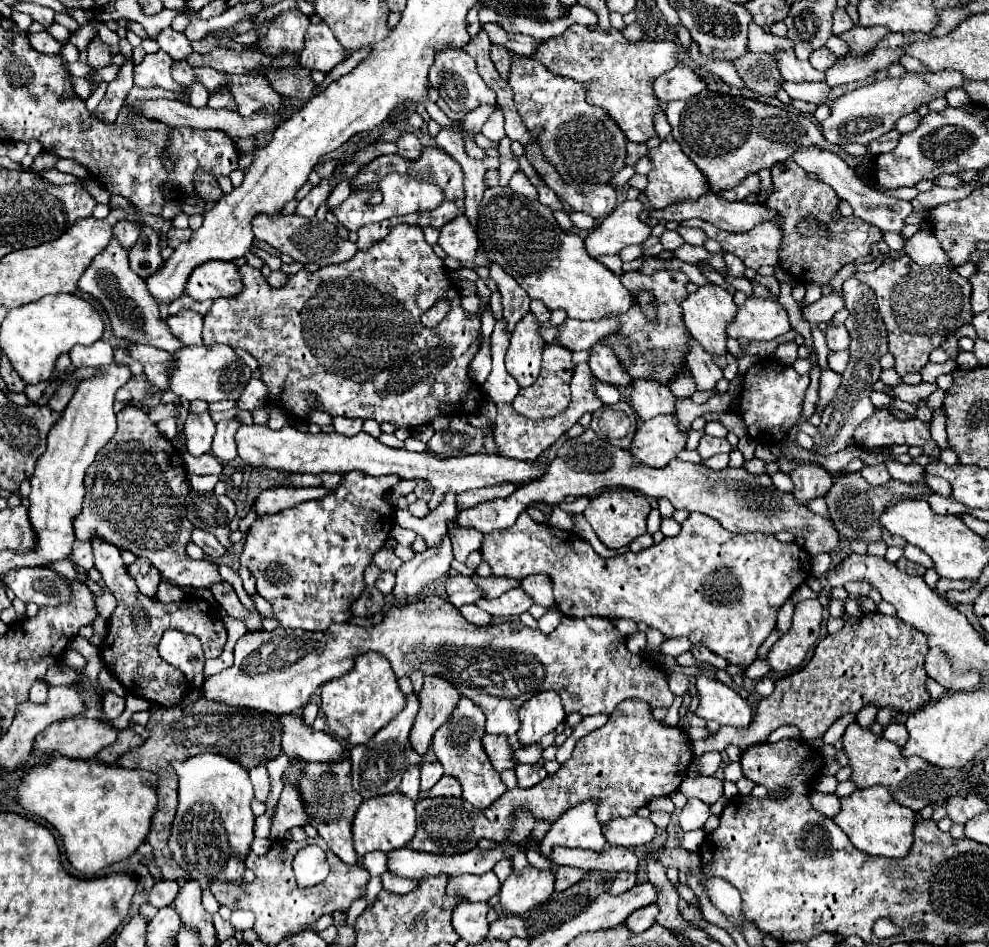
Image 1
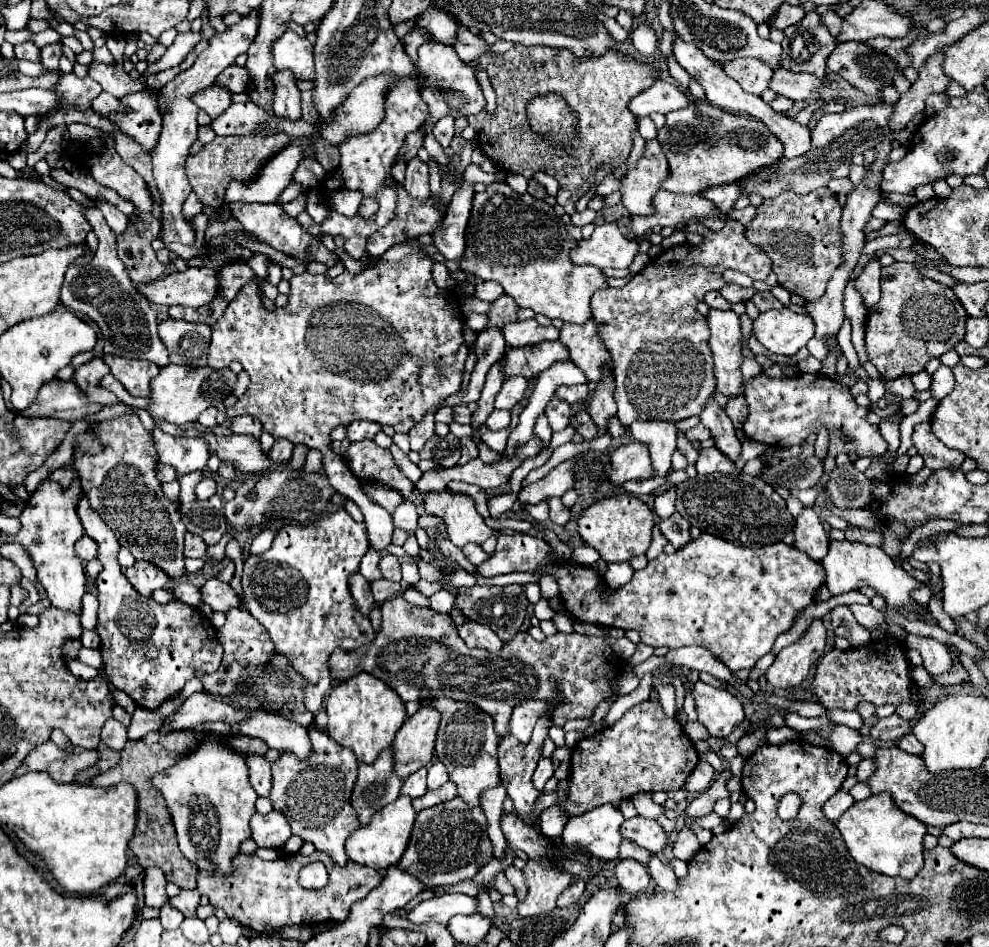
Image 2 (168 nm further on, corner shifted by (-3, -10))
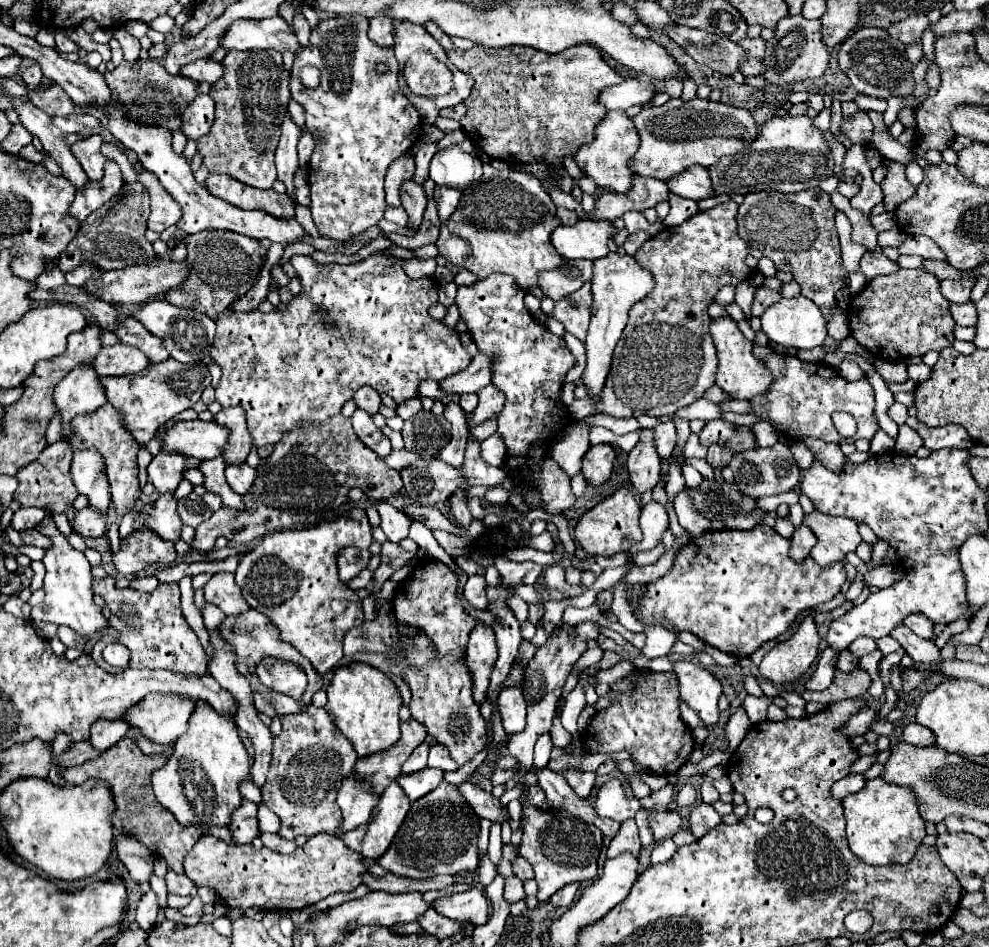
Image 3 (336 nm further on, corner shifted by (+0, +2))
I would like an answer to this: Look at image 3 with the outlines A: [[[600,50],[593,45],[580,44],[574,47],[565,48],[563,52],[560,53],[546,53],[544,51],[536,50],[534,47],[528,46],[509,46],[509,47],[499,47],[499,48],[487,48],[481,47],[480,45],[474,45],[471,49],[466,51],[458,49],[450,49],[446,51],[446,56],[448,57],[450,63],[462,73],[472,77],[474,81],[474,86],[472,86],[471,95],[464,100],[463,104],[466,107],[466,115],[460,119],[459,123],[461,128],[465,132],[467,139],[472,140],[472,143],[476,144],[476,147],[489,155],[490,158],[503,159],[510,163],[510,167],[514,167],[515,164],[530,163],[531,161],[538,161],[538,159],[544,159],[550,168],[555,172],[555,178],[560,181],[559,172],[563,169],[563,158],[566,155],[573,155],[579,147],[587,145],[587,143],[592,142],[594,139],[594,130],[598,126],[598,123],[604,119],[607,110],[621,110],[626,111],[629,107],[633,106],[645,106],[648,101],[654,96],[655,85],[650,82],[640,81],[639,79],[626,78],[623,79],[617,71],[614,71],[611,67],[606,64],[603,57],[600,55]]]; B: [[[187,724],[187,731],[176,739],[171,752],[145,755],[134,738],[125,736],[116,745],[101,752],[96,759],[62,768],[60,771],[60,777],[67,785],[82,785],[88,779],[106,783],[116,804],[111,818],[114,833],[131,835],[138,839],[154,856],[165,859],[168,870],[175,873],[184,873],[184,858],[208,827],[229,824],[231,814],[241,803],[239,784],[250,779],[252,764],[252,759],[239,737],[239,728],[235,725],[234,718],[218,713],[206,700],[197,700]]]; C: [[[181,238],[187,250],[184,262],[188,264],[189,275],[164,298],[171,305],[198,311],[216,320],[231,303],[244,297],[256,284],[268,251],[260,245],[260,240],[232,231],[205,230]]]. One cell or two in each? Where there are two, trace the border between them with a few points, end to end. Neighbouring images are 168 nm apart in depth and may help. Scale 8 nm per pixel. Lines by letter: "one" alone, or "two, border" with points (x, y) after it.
A: two, border (623, 79), (615, 84), (605, 86), (598, 93), (597, 100), (607, 109)
B: two, border (171, 752), (165, 762), (150, 776), (152, 793), (182, 825), (199, 825), (205, 831)
C: one

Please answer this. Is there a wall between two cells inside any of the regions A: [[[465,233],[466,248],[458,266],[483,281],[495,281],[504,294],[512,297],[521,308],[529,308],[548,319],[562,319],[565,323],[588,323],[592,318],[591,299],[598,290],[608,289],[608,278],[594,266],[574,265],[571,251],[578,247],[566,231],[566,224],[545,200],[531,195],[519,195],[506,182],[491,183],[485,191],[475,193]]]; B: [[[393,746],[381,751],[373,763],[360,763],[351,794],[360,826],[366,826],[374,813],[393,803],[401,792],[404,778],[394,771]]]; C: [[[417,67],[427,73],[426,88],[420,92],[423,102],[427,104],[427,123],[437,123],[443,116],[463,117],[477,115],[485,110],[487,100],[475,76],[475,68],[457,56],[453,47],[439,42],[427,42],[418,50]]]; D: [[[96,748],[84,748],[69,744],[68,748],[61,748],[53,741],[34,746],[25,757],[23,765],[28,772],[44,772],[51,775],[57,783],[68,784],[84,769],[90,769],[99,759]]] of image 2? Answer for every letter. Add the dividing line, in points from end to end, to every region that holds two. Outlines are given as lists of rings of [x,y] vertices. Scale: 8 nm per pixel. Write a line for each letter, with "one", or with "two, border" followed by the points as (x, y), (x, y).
A: one
B: one
C: one
D: one

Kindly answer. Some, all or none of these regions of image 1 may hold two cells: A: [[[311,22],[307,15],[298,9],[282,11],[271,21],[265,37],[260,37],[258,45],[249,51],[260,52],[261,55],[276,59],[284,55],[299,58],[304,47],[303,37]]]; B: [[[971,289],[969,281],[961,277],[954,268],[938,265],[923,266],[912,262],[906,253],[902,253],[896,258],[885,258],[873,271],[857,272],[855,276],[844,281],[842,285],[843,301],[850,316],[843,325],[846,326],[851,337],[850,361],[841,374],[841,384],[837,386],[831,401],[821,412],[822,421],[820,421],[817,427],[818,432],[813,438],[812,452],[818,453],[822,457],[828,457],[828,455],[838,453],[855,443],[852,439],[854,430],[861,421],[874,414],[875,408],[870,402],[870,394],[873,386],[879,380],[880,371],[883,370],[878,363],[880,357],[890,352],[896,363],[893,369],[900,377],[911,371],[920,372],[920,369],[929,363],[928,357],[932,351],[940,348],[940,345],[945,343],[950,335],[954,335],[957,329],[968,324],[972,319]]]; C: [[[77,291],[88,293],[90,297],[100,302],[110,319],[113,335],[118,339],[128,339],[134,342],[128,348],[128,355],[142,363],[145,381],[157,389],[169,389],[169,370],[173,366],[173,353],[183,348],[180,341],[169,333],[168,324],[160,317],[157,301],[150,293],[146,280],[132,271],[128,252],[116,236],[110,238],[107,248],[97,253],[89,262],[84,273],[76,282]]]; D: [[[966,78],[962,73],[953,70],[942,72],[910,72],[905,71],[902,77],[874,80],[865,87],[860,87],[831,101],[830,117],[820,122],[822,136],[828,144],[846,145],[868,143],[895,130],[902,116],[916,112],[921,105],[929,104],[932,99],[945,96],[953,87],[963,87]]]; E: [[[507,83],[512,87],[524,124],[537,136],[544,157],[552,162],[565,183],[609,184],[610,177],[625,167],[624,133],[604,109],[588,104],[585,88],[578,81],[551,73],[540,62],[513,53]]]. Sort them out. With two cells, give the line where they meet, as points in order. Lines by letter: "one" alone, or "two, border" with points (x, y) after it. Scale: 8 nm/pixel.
A: one
B: two, border (855, 276), (862, 280), (875, 296), (880, 319), (884, 325), (888, 351)
C: two, border (134, 344), (148, 344), (155, 348), (162, 348), (172, 354)
D: one
E: one

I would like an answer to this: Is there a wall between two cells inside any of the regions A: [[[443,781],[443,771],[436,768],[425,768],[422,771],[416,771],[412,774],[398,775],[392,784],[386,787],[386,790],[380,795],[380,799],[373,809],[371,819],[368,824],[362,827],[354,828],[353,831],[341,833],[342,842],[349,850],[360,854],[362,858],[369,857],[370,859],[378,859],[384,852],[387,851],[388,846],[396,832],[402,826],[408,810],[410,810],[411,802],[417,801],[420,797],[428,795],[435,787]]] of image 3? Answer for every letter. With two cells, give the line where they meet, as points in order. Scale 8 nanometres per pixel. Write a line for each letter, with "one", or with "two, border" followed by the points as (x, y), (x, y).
A: two, border (395, 779), (395, 782), (411, 801)

